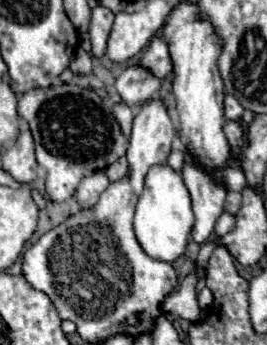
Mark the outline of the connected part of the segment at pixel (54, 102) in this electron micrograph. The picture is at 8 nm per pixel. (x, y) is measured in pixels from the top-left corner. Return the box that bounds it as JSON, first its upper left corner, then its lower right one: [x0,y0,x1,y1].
[17,84,127,202]

